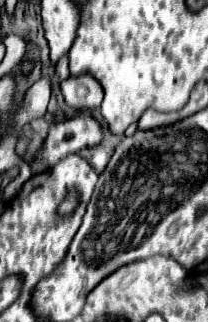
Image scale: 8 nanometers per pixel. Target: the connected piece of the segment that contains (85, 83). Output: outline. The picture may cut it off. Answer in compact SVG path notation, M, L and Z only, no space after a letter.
M93 75L69 77L61 83L63 99L73 109L97 109L104 98L103 87Z

